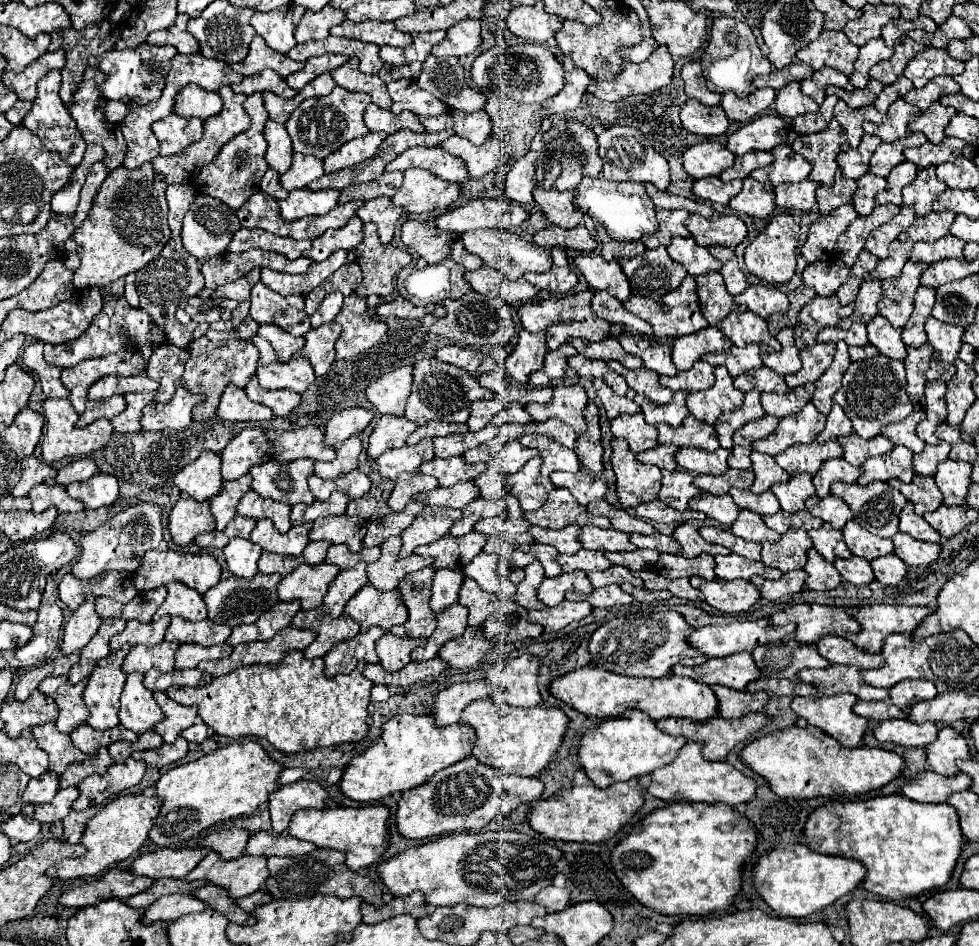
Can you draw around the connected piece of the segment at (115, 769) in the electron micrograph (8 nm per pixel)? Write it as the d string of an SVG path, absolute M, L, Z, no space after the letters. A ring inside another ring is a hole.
M128 758L122 764L112 764L106 774L92 774L88 778L84 778L76 788L78 788L78 798L72 804L74 810L86 810L92 806L100 806L104 804L108 798L138 786L142 776L146 772L146 764L144 762L136 762L134 758Z

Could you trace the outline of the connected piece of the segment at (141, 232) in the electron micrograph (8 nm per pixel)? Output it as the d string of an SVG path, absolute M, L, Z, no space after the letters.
M144 164L138 170L116 168L102 184L98 198L92 204L88 220L74 232L78 244L80 266L74 272L76 288L102 288L130 272L140 270L154 260L164 244L170 240L168 228L168 204L166 204L166 182L154 182L154 168Z

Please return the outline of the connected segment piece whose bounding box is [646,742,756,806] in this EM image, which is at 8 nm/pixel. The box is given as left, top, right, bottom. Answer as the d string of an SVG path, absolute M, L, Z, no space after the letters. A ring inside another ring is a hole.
M686 742L674 762L668 766L654 770L650 774L650 786L646 788L654 798L666 800L666 802L704 802L704 804L728 804L728 806L738 806L748 800L752 800L756 792L756 782L736 768L732 768L726 762L708 762L700 756L700 744L696 742Z

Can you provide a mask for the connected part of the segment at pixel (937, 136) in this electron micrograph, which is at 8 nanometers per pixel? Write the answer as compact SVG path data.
M936 102L932 104L932 108L922 112L918 120L910 122L910 132L922 132L932 144L940 144L944 140L944 128L948 126L954 114L956 114L954 108L948 108Z

